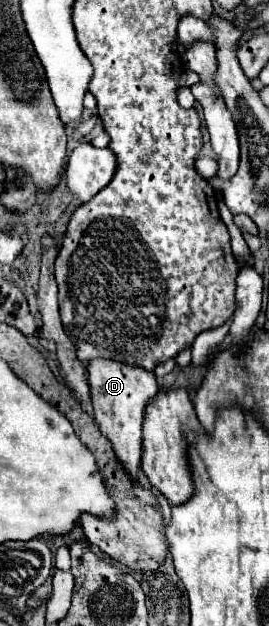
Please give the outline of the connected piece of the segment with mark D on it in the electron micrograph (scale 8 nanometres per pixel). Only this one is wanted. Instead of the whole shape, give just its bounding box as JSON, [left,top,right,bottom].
[89,362,159,482]

